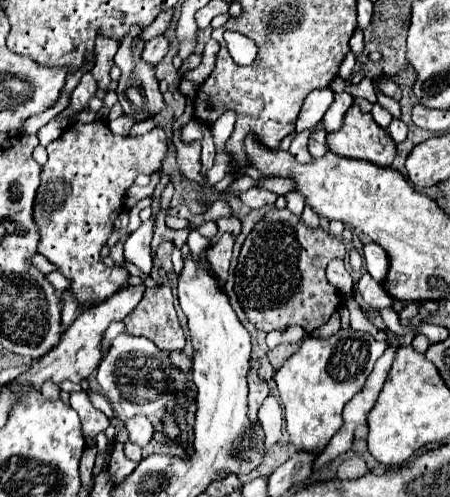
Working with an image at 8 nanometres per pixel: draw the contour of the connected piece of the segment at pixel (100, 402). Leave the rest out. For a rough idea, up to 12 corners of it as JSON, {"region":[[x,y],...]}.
{"region":[[89,391],[89,401],[95,409],[103,411],[109,419],[113,409],[109,401],[95,391]]}

